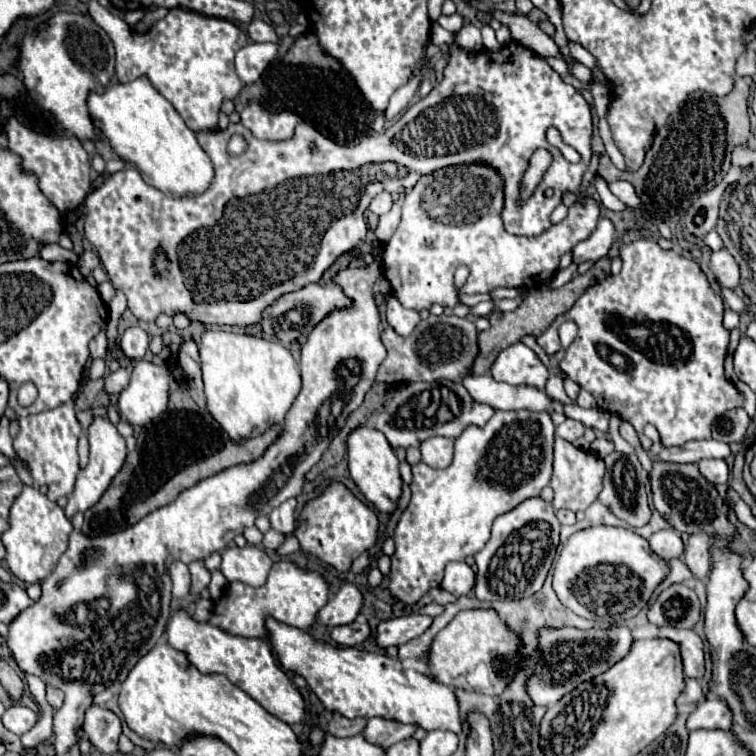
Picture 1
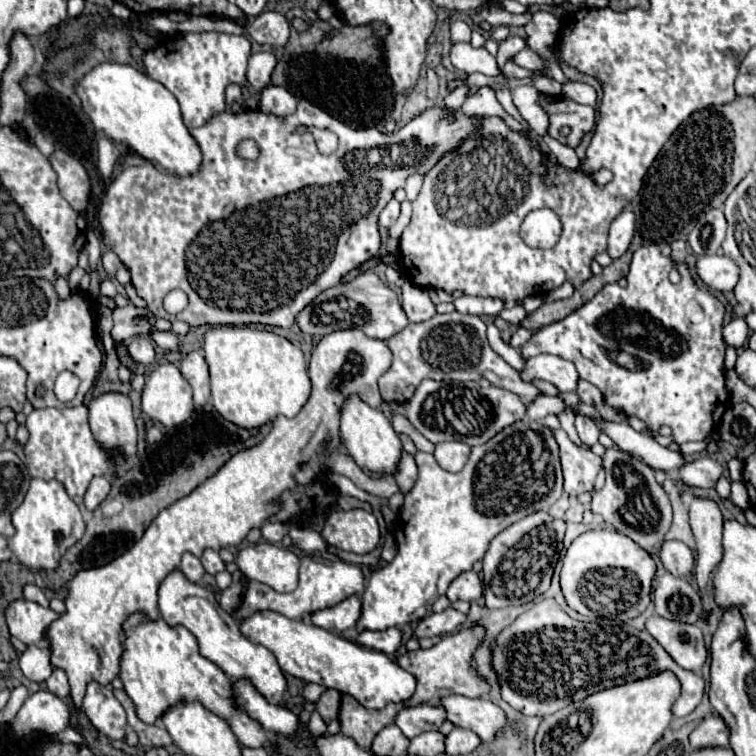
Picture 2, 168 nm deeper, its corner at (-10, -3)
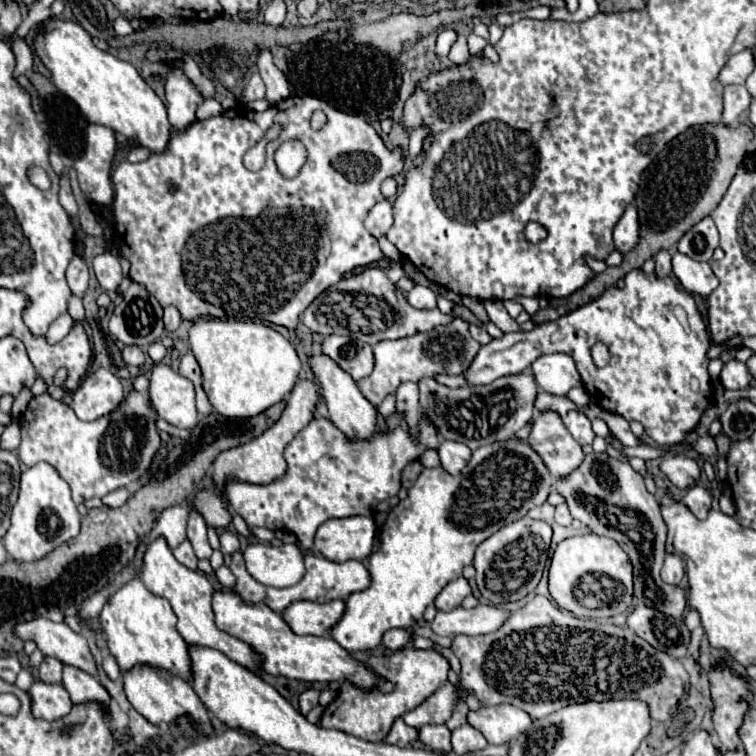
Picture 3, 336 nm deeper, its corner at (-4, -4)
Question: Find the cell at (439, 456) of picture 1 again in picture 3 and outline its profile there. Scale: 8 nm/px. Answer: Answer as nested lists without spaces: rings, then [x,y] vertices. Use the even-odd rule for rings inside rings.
[[[443,441],[439,447],[439,457],[441,457],[441,467],[451,473],[459,475],[471,459],[471,449],[465,447],[465,443],[453,443],[453,441]]]

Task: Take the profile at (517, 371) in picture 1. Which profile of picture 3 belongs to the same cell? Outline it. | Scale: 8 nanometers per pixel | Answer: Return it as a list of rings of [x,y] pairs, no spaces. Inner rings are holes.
[[[541,355],[531,367],[537,385],[551,395],[565,395],[571,387],[581,385],[575,361],[569,355]]]

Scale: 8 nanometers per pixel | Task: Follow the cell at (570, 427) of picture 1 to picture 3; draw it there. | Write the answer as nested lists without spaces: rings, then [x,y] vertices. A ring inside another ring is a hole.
[[[569,411],[565,417],[563,417],[563,423],[565,427],[569,429],[569,433],[575,437],[575,441],[579,445],[589,445],[595,437],[593,429],[591,429],[591,421],[589,417],[583,413],[583,411]]]

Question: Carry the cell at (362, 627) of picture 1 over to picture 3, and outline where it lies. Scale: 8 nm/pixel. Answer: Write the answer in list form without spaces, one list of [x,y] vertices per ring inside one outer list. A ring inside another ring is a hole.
[[[389,629],[385,635],[383,635],[383,645],[387,649],[403,649],[407,643],[411,641],[411,633],[407,629]]]

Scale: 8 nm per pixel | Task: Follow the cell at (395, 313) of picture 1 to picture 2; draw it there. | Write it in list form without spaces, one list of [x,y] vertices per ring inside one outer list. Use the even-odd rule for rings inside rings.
[[[405,282],[401,286],[401,306],[409,318],[409,322],[425,322],[435,316],[435,306],[429,298],[429,292],[421,286]]]

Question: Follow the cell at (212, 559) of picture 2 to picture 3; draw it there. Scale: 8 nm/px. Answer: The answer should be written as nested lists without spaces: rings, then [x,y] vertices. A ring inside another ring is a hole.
[[[195,509],[189,511],[189,523],[187,523],[187,539],[191,541],[193,549],[195,549],[195,555],[199,559],[209,559],[213,549],[207,541],[207,523],[203,519],[203,515]]]

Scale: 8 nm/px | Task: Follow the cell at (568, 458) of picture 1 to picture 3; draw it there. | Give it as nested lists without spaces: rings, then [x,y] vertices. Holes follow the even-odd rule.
[[[541,411],[531,419],[527,443],[541,455],[553,477],[567,477],[583,461],[581,445],[563,425],[557,411]]]

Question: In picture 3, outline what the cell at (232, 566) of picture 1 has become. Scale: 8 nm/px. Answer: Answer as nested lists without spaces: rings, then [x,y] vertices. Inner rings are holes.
[[[251,543],[243,557],[251,577],[263,585],[291,587],[305,575],[303,551],[299,545],[271,547],[263,543]]]

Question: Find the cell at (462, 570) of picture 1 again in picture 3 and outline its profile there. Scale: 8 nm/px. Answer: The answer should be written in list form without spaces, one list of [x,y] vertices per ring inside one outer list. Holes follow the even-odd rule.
[[[459,577],[441,589],[441,593],[435,597],[435,607],[439,611],[453,611],[467,595],[471,595],[471,587],[465,577]]]

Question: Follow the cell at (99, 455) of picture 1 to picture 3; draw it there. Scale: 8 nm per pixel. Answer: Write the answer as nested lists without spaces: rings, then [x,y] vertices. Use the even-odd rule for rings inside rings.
[[[99,367],[83,377],[83,383],[71,393],[73,411],[79,419],[93,421],[101,415],[111,413],[123,401],[123,387],[119,377]]]

